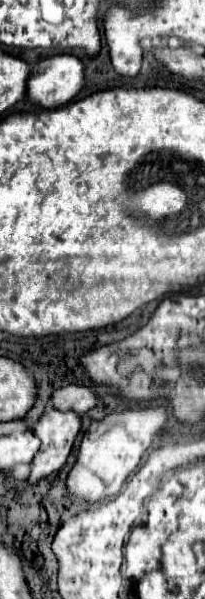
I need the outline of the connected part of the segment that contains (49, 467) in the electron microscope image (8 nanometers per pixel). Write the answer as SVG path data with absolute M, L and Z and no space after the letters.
M50 408L40 416L34 426L34 434L42 440L42 446L34 456L34 470L28 478L30 482L38 482L66 464L80 428L82 420L76 412L60 412L58 408Z

